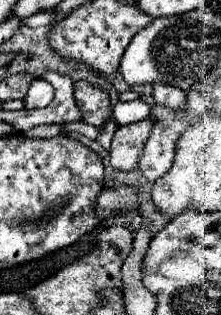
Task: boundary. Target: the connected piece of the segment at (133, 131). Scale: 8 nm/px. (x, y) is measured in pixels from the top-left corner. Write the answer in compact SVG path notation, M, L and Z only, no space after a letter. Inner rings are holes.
M151 120L119 126L111 144L111 164L117 170L137 170L143 146L153 130Z

